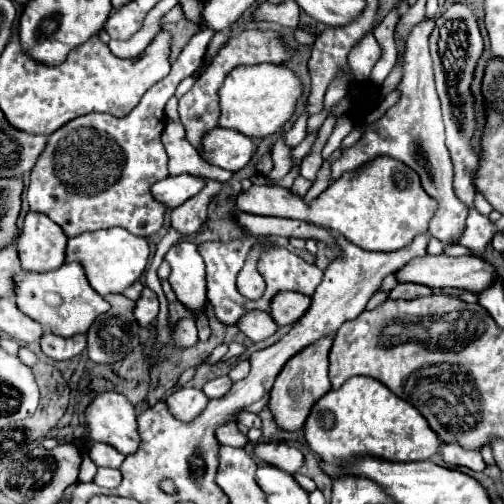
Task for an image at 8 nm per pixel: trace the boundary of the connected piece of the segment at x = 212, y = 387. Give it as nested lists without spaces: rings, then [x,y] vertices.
[[[217,377],[213,381],[209,381],[205,387],[203,387],[203,393],[209,397],[209,399],[219,399],[223,397],[229,389],[231,389],[233,381],[229,377]]]

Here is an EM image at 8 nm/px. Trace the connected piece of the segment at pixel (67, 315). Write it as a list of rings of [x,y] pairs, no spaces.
[[[75,261],[63,263],[53,273],[19,273],[19,277],[15,277],[15,303],[27,317],[35,319],[59,337],[87,333],[91,321],[109,309],[107,301],[95,289],[91,289],[85,269]]]

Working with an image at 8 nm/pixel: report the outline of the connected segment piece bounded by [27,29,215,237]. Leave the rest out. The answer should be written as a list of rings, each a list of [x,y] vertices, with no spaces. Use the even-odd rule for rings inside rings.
[[[203,29],[193,35],[171,63],[171,73],[155,83],[129,115],[113,117],[107,113],[89,113],[49,135],[49,145],[29,177],[29,207],[53,219],[67,237],[105,227],[123,227],[139,237],[155,235],[163,227],[165,205],[155,201],[149,189],[169,175],[167,153],[161,143],[161,133],[167,123],[163,109],[177,85],[201,67],[207,43],[213,35],[213,29]]]

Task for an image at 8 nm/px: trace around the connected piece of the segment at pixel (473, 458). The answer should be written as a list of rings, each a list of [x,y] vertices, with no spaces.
[[[441,445],[441,455],[445,459],[447,465],[453,467],[469,467],[471,471],[483,471],[485,469],[485,461],[481,457],[479,451],[471,451],[471,449],[463,449],[461,445]]]

